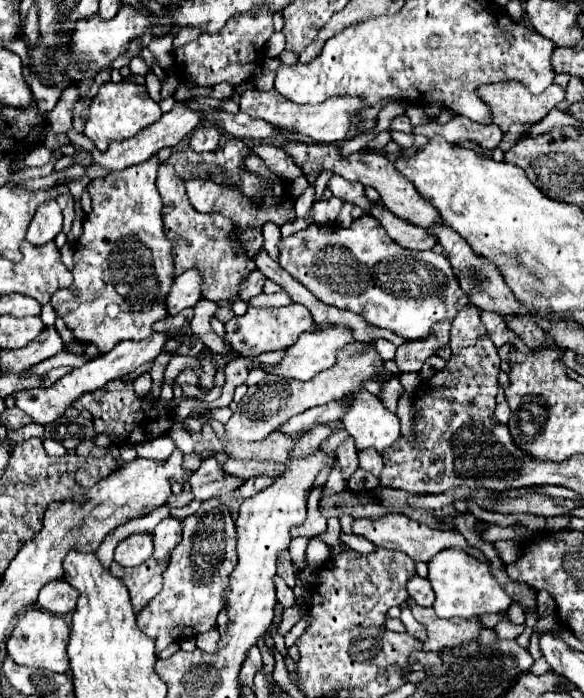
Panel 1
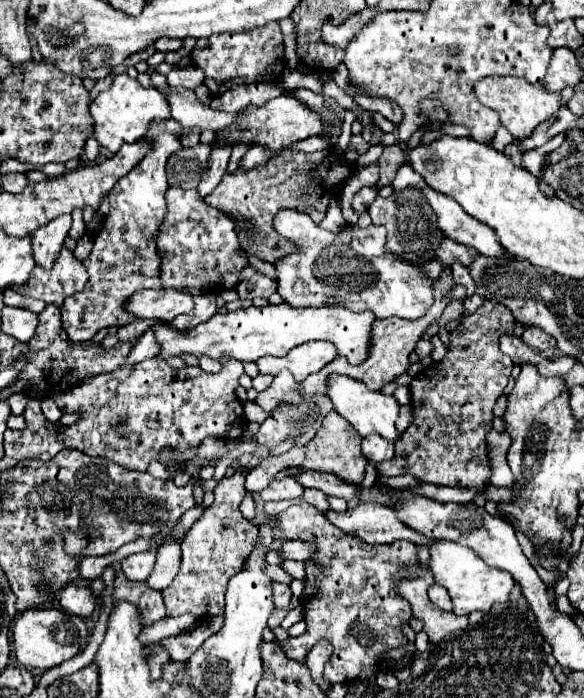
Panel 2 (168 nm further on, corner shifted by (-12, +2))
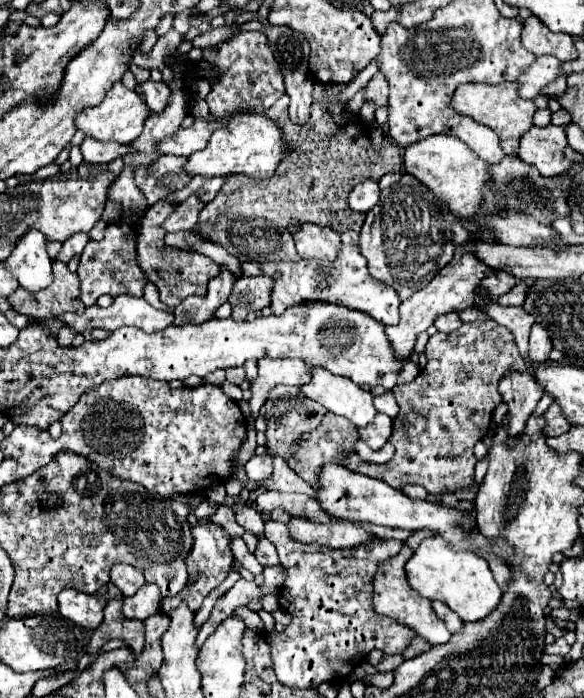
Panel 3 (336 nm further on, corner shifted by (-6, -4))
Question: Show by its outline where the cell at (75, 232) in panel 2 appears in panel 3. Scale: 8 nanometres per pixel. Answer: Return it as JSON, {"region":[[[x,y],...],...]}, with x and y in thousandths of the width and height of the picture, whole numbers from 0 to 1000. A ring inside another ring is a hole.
{"region":[[[127,335],[123,341],[116,341],[116,344],[106,350],[106,358],[99,361],[99,372],[116,375],[123,367],[130,367],[130,364],[137,364],[137,361],[144,358],[147,347],[151,347],[151,338],[147,338],[147,335]]]}

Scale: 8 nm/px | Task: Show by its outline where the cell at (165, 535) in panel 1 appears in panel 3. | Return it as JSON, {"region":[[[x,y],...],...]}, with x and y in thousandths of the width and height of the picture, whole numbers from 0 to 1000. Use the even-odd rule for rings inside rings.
{"region":[[[250,834],[229,854],[212,857],[212,883],[247,888],[274,874],[274,860],[271,837]]]}

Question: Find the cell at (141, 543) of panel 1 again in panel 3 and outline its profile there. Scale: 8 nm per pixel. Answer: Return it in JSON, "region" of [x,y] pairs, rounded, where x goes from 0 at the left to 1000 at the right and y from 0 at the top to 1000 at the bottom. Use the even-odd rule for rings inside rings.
{"region":[[[195,808],[188,817],[188,831],[205,842],[212,854],[233,851],[233,845],[250,834],[243,819],[236,814],[226,814],[223,808]]]}

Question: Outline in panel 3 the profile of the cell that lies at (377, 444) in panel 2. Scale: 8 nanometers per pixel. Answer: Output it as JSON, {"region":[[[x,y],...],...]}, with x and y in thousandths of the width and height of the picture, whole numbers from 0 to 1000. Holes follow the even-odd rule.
{"region":[[[647,593],[640,599],[640,605],[634,605],[623,613],[613,613],[616,628],[637,642],[637,645],[651,645],[671,625],[671,599],[661,593]]]}

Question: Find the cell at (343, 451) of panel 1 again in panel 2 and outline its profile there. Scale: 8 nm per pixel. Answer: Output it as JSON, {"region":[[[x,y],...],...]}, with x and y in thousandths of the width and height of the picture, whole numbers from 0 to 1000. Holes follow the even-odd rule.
{"region":[[[568,587],[555,599],[551,613],[534,628],[534,633],[524,636],[524,659],[517,662],[517,670],[521,673],[545,673],[545,676],[565,676],[596,693],[613,693],[623,685],[623,668],[627,668],[627,656],[623,656],[623,648],[616,642],[616,630],[620,630],[616,622],[610,622],[610,616],[582,593],[575,593]]]}

